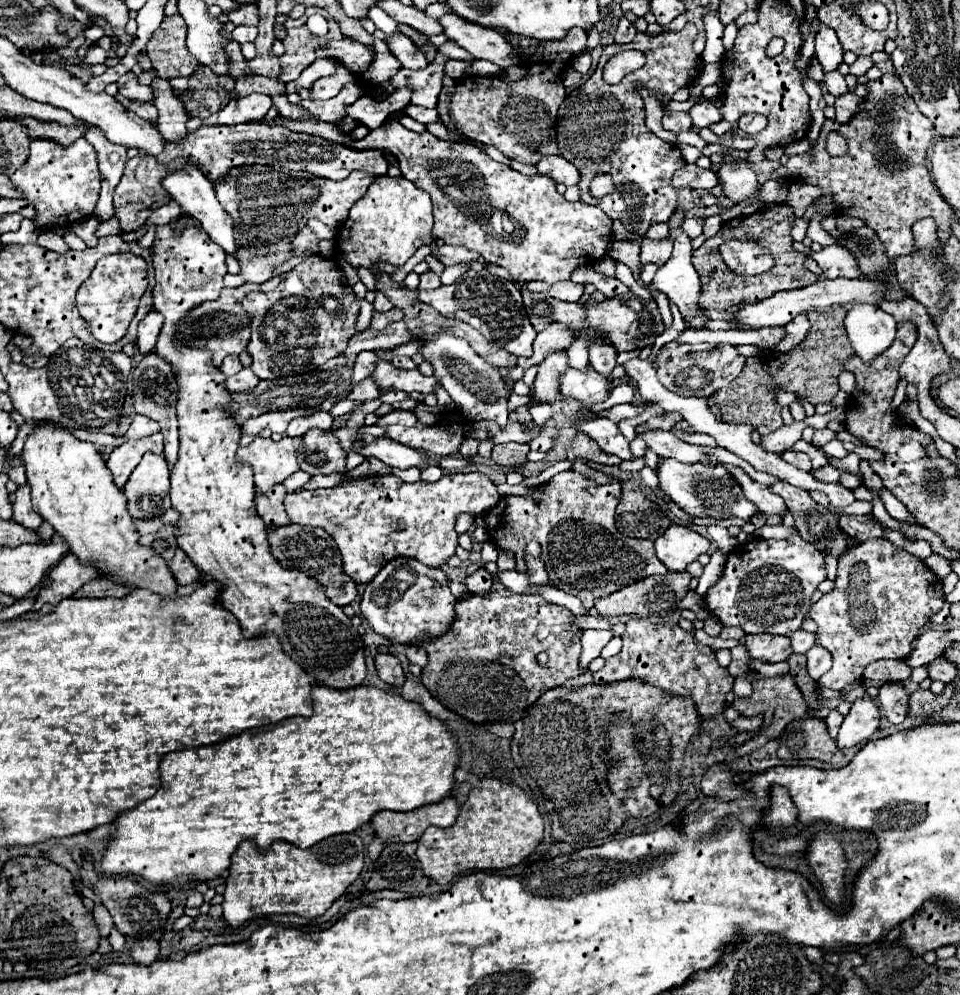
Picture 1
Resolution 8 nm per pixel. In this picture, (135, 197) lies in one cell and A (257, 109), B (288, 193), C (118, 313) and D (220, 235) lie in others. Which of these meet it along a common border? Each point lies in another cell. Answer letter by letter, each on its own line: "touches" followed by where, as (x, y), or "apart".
A: touches (237, 124)
B: touches (298, 171)
C: apart
D: touches (181, 169)

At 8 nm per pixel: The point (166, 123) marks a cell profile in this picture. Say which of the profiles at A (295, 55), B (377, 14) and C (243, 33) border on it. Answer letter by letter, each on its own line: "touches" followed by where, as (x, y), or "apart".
A: apart
B: apart
C: apart

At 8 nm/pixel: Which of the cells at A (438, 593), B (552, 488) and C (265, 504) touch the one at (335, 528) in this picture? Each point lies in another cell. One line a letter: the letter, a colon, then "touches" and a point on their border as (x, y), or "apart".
A: touches (402, 557)
B: touches (494, 505)
C: touches (285, 509)

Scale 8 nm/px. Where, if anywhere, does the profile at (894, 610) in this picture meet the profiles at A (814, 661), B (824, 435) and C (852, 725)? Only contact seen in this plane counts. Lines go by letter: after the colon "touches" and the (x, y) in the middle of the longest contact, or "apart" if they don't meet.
A: touches (831, 658)
B: apart
C: apart

